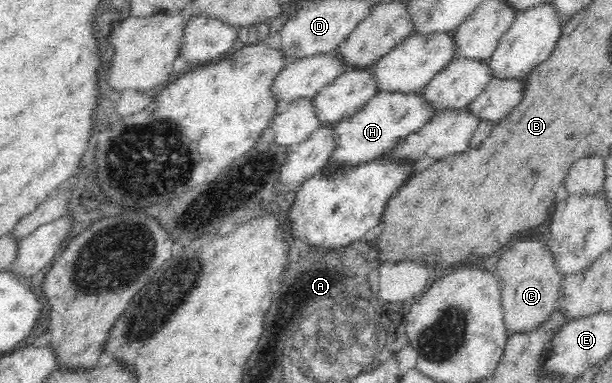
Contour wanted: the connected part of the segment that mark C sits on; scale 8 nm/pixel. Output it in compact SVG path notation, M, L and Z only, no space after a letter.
M531 237L517 242L497 262L500 305L506 334L529 334L537 330L557 310L558 288L563 276L556 271L542 238Z

